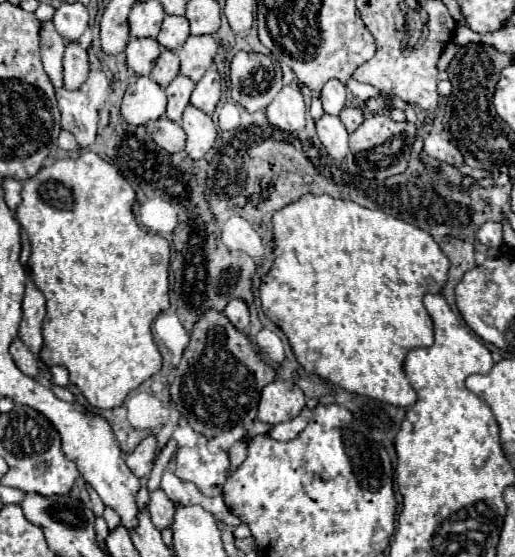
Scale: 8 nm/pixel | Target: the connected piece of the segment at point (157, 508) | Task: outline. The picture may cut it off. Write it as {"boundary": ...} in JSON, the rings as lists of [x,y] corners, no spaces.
{"boundary":[[[157,489],[155,493],[151,493],[149,513],[151,513],[151,519],[157,529],[165,529],[173,523],[173,515],[175,515],[173,501],[169,501],[169,497],[165,495],[163,489]]]}

